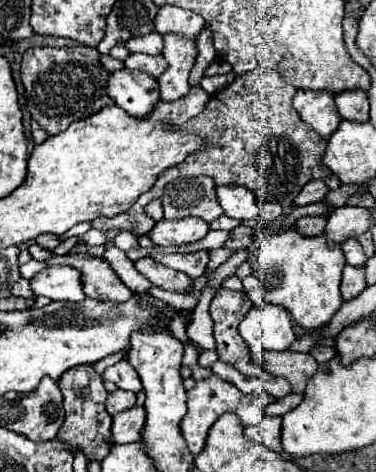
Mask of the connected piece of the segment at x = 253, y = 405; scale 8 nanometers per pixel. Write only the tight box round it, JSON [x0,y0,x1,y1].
[181,377,269,455]

